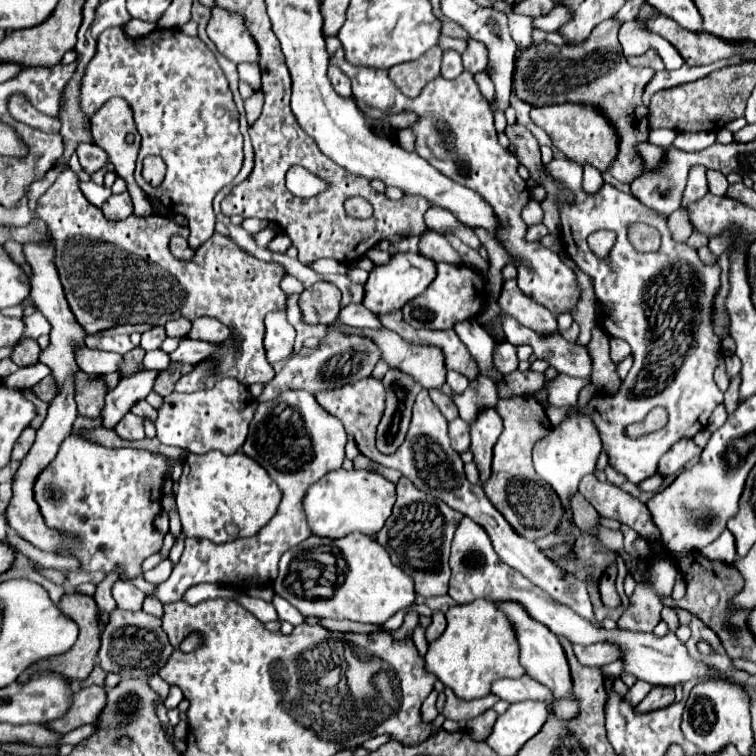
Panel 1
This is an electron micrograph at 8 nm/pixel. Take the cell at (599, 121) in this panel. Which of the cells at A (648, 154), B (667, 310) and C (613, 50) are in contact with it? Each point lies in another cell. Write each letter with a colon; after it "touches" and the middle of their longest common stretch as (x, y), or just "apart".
A: apart
B: touches (574, 162)
C: touches (601, 110)

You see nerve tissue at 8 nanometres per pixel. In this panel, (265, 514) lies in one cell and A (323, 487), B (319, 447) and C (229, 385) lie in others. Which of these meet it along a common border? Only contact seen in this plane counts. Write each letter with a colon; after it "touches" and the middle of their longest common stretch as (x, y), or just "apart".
A: apart
B: touches (268, 520)
C: touches (216, 449)

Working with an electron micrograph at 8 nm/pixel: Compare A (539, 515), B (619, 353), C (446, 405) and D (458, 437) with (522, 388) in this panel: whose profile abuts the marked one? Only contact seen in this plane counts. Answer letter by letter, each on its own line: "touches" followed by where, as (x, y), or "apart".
A: touches (515, 398)
B: apart
C: apart
D: apart

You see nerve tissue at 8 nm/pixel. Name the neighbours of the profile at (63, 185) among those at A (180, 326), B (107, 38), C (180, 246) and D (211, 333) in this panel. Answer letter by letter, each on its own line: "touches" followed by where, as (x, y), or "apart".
A: touches (176, 318)
B: touches (204, 241)
C: touches (173, 252)
D: touches (218, 321)

